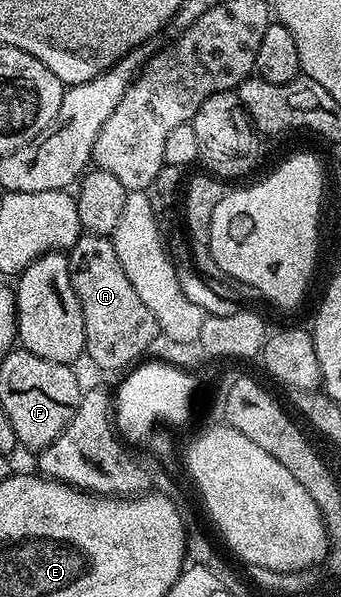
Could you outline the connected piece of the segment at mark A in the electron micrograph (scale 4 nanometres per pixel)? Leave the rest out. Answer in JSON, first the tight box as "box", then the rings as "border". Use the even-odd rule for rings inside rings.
{"box":[67,233,159,370],"border":[[[85,233],[68,250],[67,256],[71,287],[75,287],[75,295],[79,295],[83,307],[85,357],[101,369],[128,370],[146,356],[144,353],[159,337],[155,315],[151,315],[143,299],[139,299],[135,287],[131,287],[131,279],[127,279],[109,237]]]}

